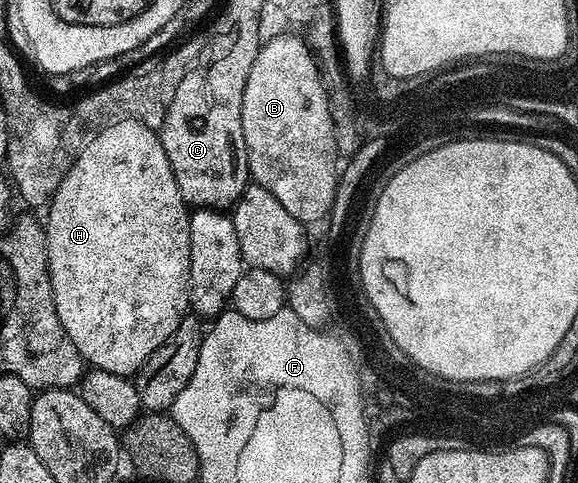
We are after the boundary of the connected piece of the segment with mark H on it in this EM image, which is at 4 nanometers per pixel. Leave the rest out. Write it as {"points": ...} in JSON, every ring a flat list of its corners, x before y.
{"points":[[122,119,120,123,110,123,83,148,75,159,75,164,65,173,57,193,51,198,46,208,45,230,47,233,47,260,51,274,53,301,57,309,57,317,73,345,92,368,105,373,134,376,149,361,149,357,169,337,175,335,177,325,188,318,191,301,191,282,189,281,189,249,191,248,191,217,187,203,181,197,181,189,177,189,177,177,173,177,173,169,169,165,169,157,165,157,165,149,161,145,158,134,143,123]]}

